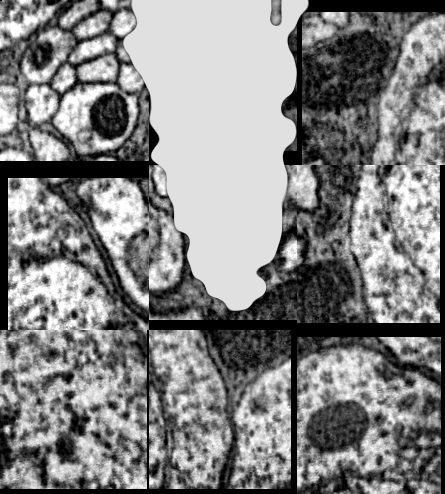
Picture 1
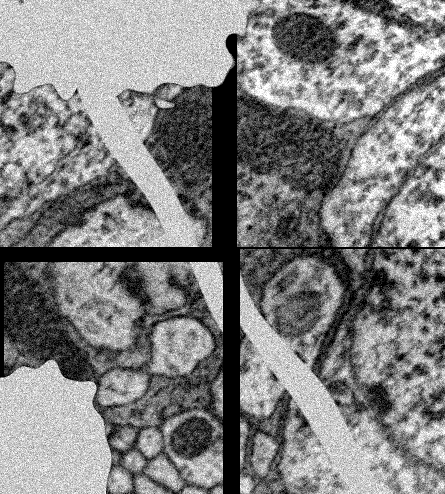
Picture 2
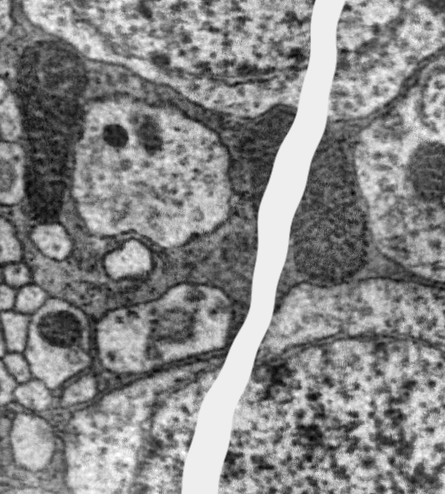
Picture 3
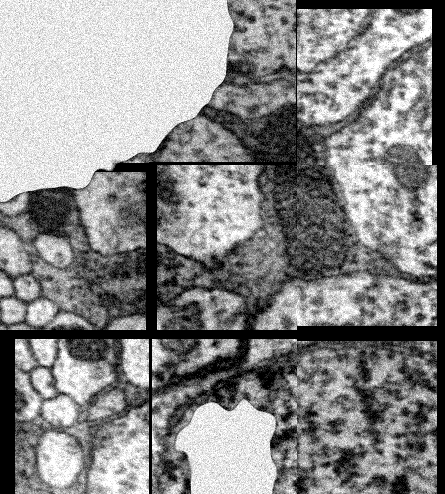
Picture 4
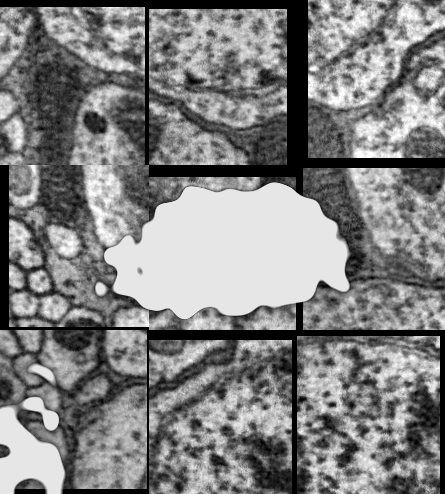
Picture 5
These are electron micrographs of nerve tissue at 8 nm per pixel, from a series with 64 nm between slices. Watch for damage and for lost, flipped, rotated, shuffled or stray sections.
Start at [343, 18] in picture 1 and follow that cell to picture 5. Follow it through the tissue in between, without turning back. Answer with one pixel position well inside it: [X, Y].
[0, 106]

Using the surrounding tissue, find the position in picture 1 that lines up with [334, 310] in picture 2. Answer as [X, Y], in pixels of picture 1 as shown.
[124, 278]

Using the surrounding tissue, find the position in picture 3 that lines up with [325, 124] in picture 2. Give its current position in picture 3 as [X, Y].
[368, 241]

